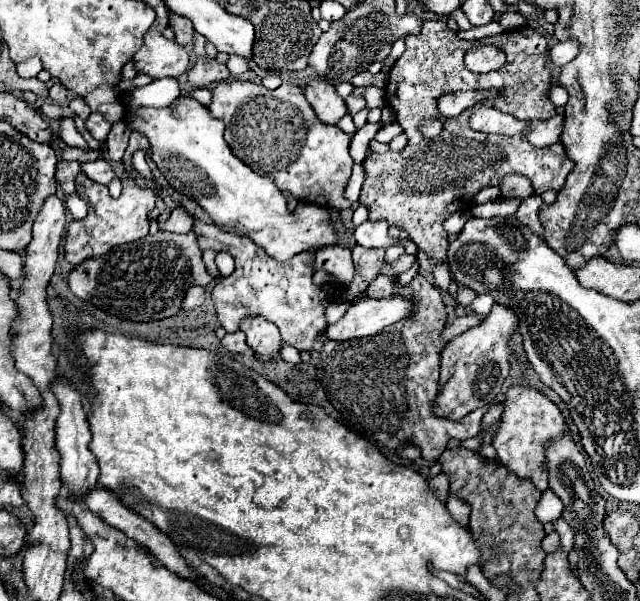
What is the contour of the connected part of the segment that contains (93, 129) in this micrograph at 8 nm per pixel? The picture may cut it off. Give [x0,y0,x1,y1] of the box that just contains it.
[86,113,110,141]

